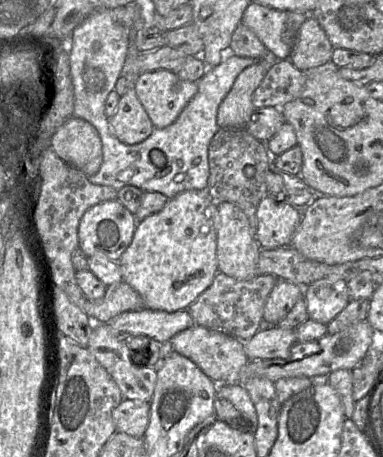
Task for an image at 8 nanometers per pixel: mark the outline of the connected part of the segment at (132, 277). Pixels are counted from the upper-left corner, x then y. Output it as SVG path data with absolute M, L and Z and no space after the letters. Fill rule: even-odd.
M184 191L169 199L162 210L137 223L132 242L118 261L122 281L139 293L146 308L188 310L218 272L218 227L217 205L205 191Z

